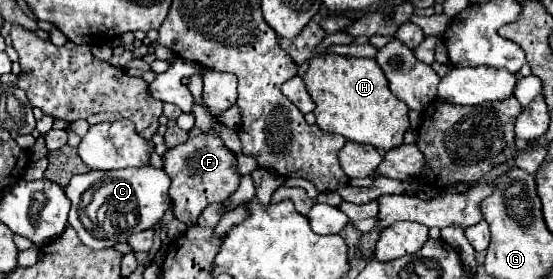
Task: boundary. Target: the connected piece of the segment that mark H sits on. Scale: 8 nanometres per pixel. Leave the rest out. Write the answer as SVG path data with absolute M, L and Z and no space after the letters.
M319 54L311 58L309 70L303 78L311 98L317 104L317 126L323 132L341 134L347 140L371 144L383 152L403 144L409 128L409 108L391 94L387 78L373 58Z

